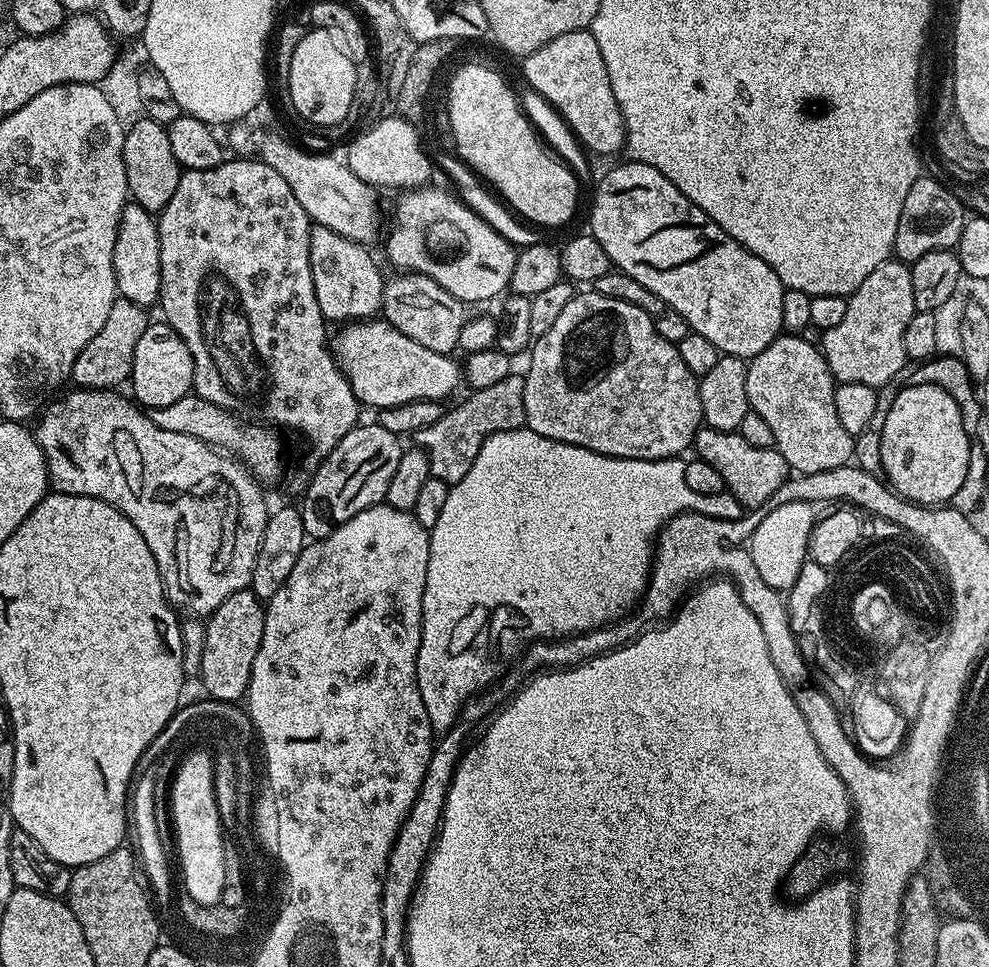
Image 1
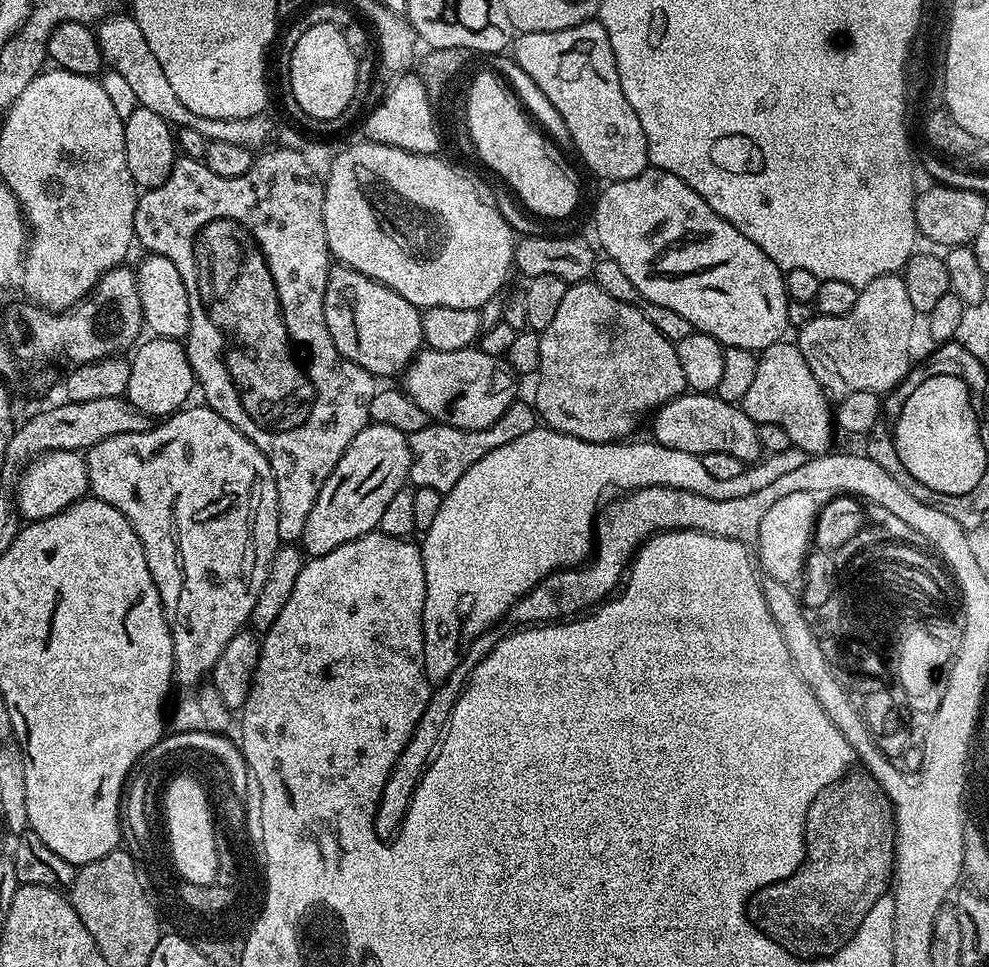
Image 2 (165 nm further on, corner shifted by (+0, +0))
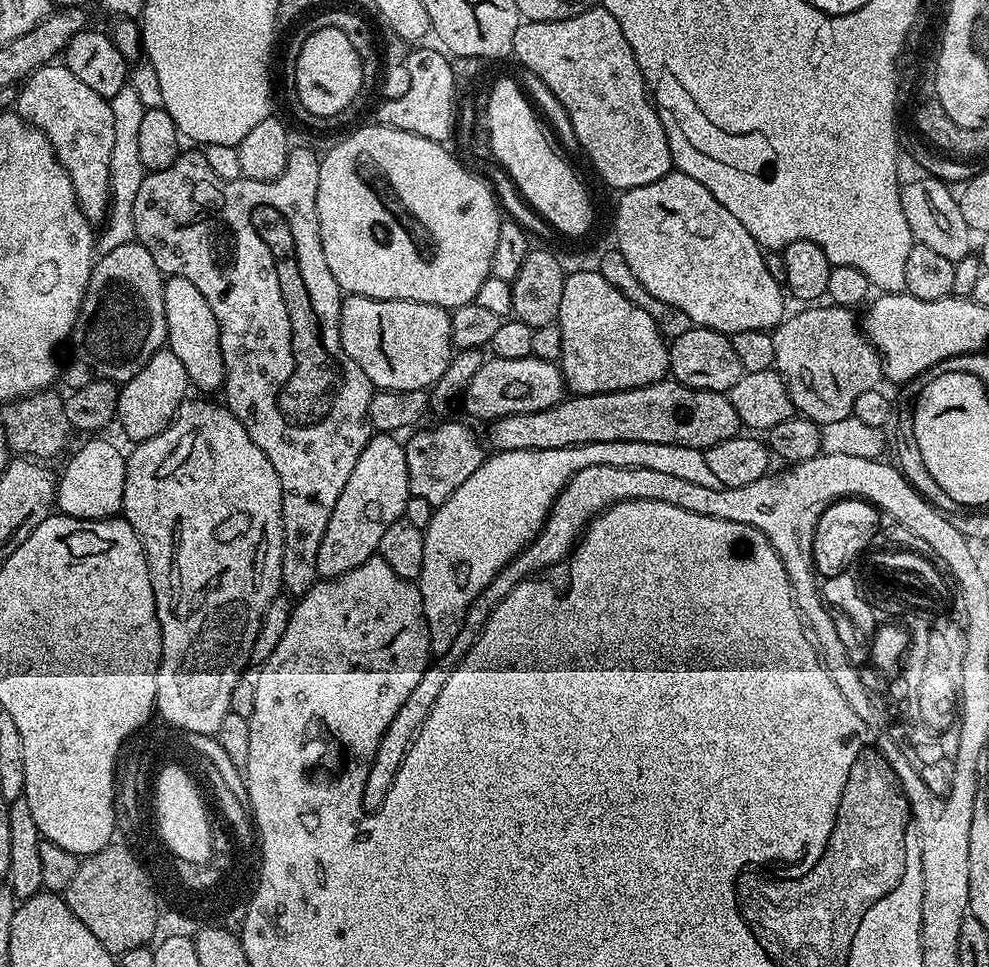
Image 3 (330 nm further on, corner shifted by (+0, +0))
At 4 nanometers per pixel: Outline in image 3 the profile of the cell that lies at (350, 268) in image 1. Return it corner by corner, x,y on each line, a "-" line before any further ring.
345,295
340,302
340,337
342,346
358,366
362,366
362,374
370,378
373,389
376,390
428,390
431,389
446,374
449,364
452,363
454,349
452,347
452,335
450,334
450,312
447,308
440,308
437,304
419,304
409,300
379,300
378,298
366,298
365,296

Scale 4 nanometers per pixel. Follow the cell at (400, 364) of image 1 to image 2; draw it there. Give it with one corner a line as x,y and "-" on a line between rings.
478,346
449,352
439,352
433,348
421,350
404,369
403,380
403,391
407,392
414,402
418,402
418,406
422,406
422,410
426,410
428,417
435,423
466,430
478,430
490,426
498,418
502,418
504,411
518,399
518,392
516,392
518,377
508,365
507,359
486,354

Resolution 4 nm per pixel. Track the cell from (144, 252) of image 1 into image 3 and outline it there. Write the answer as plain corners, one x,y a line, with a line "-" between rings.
170,276
164,281
162,306
166,306
166,326
168,327
167,351
173,352
186,366
191,387
201,388
201,393
212,394
224,386
224,359
220,345
220,327
214,310
202,298
198,286
193,286
186,278

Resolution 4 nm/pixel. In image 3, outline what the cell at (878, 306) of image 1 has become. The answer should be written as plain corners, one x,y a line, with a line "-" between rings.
804,306
801,312
785,315
784,319
776,325
772,332
774,338
774,368
784,379
788,393
792,399
792,407
807,420
812,420
818,425
838,422
838,418
852,415
852,407
865,390
877,387
882,380
882,361
876,347
864,334
861,321
857,313
850,308
827,306

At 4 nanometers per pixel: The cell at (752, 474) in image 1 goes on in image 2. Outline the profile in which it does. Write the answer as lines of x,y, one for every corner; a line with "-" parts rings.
689,391
685,395
676,396
656,409
651,420
651,439
662,446
686,450
686,454
699,457
706,454
730,454
745,462
761,459
758,425
748,417
743,407
726,402
715,394

